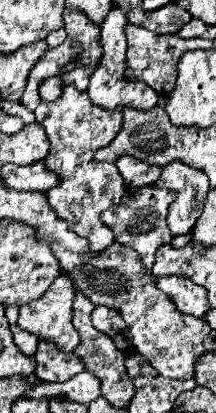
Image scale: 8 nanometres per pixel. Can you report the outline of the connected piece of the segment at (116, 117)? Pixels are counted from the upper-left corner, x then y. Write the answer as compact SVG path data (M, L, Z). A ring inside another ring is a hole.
M66 86L62 96L54 102L42 102L38 106L36 122L44 128L50 140L50 152L44 158L44 164L50 172L58 174L60 182L46 192L46 198L72 232L88 238L90 250L100 252L108 244L114 242L112 232L100 222L100 212L120 204L124 196L124 182L116 164L94 160L96 150L108 146L122 126L122 108L120 110L104 110L88 98L86 92L78 92L74 86Z

